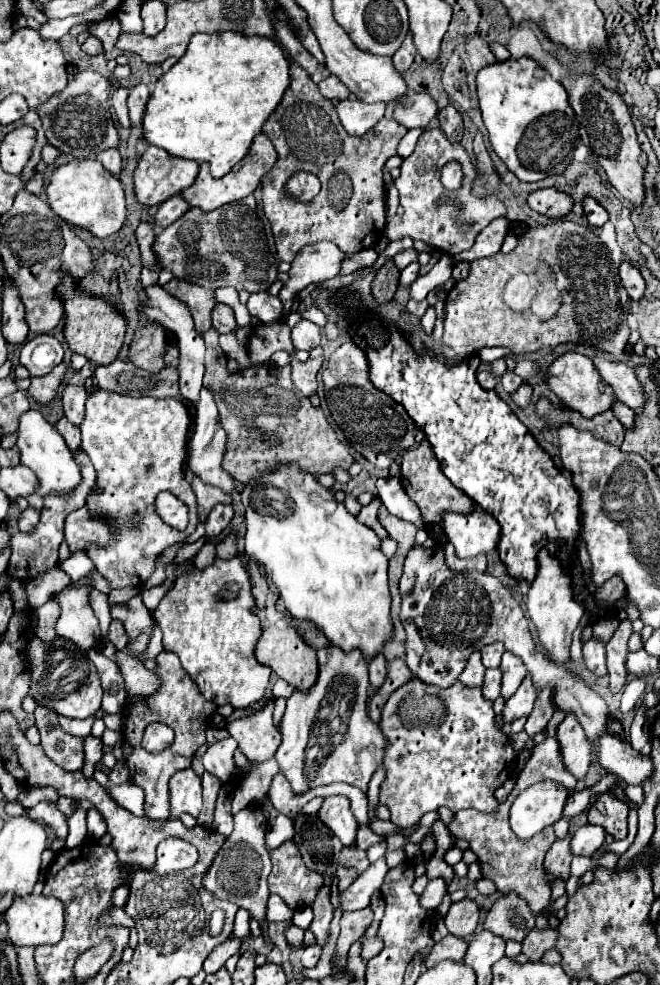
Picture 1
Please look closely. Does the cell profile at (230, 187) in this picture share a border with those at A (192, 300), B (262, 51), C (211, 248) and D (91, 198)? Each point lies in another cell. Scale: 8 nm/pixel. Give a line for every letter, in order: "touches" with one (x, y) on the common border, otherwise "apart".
A: apart
B: touches (233, 166)
C: touches (220, 206)
D: apart

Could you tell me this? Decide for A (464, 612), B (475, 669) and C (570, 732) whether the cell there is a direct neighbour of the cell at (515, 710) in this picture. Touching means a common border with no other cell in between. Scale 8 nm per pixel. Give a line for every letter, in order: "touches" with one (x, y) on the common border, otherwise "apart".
A: touches (532, 682)
B: apart
C: apart

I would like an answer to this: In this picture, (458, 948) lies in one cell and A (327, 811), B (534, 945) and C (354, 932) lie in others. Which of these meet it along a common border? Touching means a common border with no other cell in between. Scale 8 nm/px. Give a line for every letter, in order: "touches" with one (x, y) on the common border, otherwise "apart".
A: apart
B: apart
C: apart

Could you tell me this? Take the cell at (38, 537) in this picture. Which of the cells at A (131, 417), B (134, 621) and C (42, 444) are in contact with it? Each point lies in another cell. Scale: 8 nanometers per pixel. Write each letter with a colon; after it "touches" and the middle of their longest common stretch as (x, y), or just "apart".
A: touches (90, 462)
B: apart
C: touches (75, 488)

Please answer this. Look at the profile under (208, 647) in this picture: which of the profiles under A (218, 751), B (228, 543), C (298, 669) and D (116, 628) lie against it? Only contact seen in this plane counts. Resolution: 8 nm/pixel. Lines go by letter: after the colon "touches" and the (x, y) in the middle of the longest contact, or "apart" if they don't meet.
A: apart
B: touches (227, 558)
C: touches (256, 616)
D: apart

